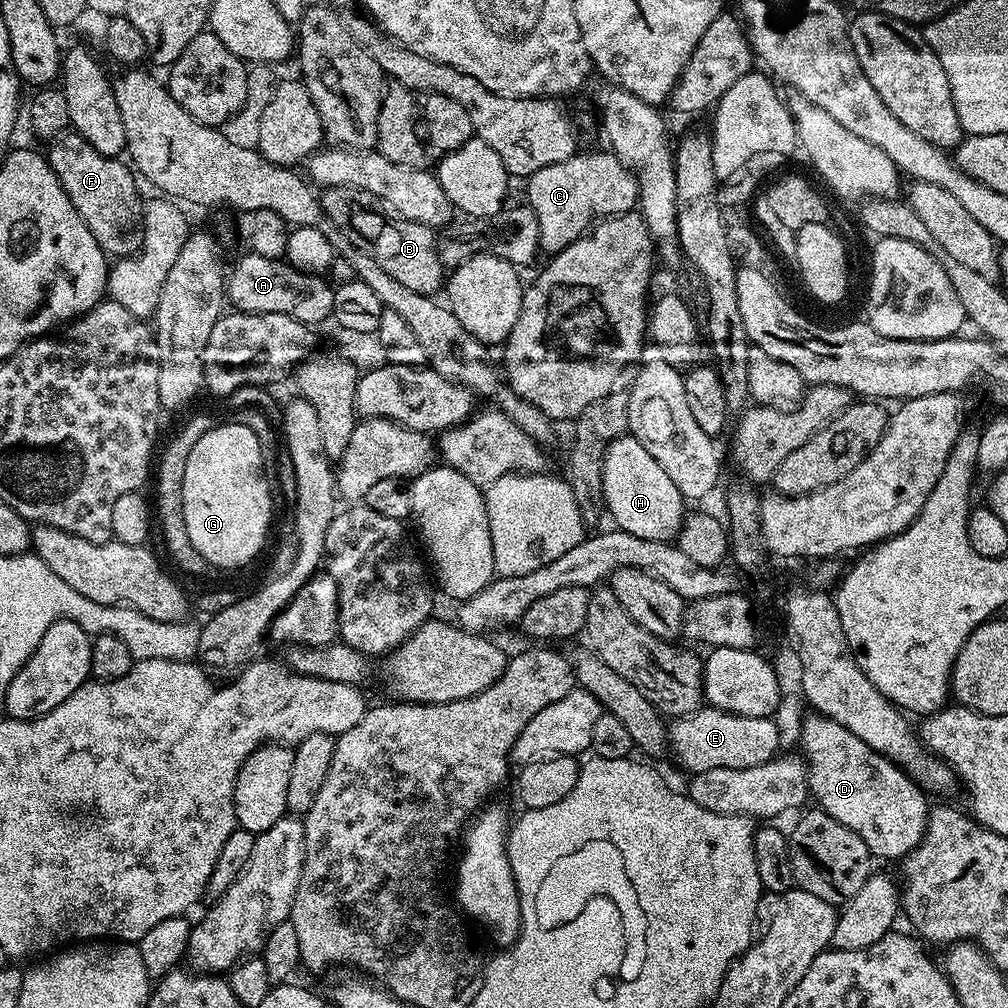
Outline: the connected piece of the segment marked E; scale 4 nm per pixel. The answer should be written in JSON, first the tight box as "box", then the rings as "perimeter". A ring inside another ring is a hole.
{"box":[666,706,781,774],"perimeter":[[[705,706],[689,716],[677,716],[667,725],[666,744],[672,747],[676,760],[688,771],[688,774],[705,772],[706,770],[718,770],[729,768],[730,770],[742,770],[753,768],[759,764],[766,764],[781,751],[780,727],[775,719],[766,716],[736,716],[733,712],[724,712],[720,708]]]}

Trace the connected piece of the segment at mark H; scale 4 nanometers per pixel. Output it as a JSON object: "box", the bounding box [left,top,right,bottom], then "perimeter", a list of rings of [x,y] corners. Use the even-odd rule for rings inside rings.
{"box":[602,434,686,541],"perimeter":[[[625,434],[608,444],[604,452],[602,468],[602,490],[604,491],[603,507],[608,507],[612,520],[619,531],[626,534],[634,534],[634,538],[646,538],[647,540],[675,541],[680,533],[683,518],[686,514],[686,499],[678,490],[678,486],[662,466],[654,460],[646,447],[631,434]]]}

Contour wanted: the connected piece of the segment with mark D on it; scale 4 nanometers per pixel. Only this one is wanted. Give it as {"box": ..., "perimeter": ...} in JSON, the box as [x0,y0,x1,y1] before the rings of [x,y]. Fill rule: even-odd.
{"box":[800,714,930,860],"perimeter":[[[811,714],[804,720],[804,725],[800,728],[800,748],[803,759],[806,761],[808,769],[808,790],[813,801],[817,800],[819,807],[826,814],[830,814],[830,818],[834,818],[838,822],[842,822],[842,826],[846,826],[850,830],[854,830],[866,842],[868,851],[872,853],[873,857],[884,860],[894,860],[903,858],[908,853],[913,852],[920,844],[920,839],[924,837],[924,827],[928,824],[928,814],[930,811],[929,797],[926,795],[920,785],[914,783],[907,774],[905,774],[899,766],[892,763],[891,760],[881,756],[879,752],[875,752],[870,746],[866,746],[866,742],[862,742],[862,738],[858,738],[854,734],[850,734],[850,730],[846,730],[846,726],[838,726],[838,722],[834,722],[829,716],[823,714]]]}

